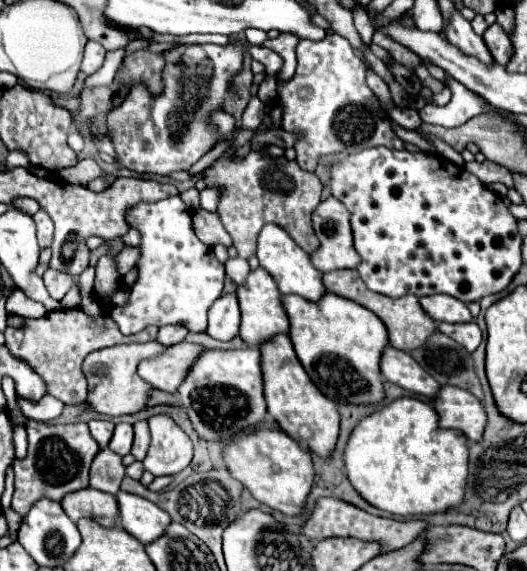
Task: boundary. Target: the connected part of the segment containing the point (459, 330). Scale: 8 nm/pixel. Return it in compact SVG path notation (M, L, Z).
M440 322L438 330L446 336L450 336L452 340L456 340L458 344L462 344L468 352L474 352L482 340L482 332L476 326L476 322L468 322L468 324L448 324L448 322Z

